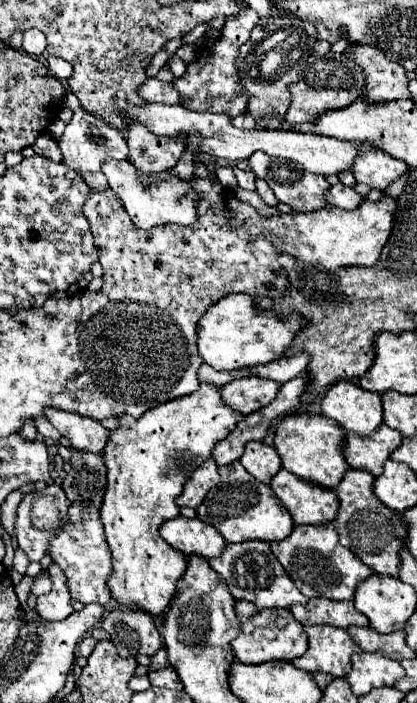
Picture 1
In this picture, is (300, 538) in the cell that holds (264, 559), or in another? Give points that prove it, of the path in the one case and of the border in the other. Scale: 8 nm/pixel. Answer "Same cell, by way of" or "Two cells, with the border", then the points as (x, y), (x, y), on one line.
Two cells, with the border (270, 543), (274, 556), (278, 558), (280, 564), (284, 567), (286, 574), (291, 578), (291, 581), (294, 581), (298, 590), (309, 599)

